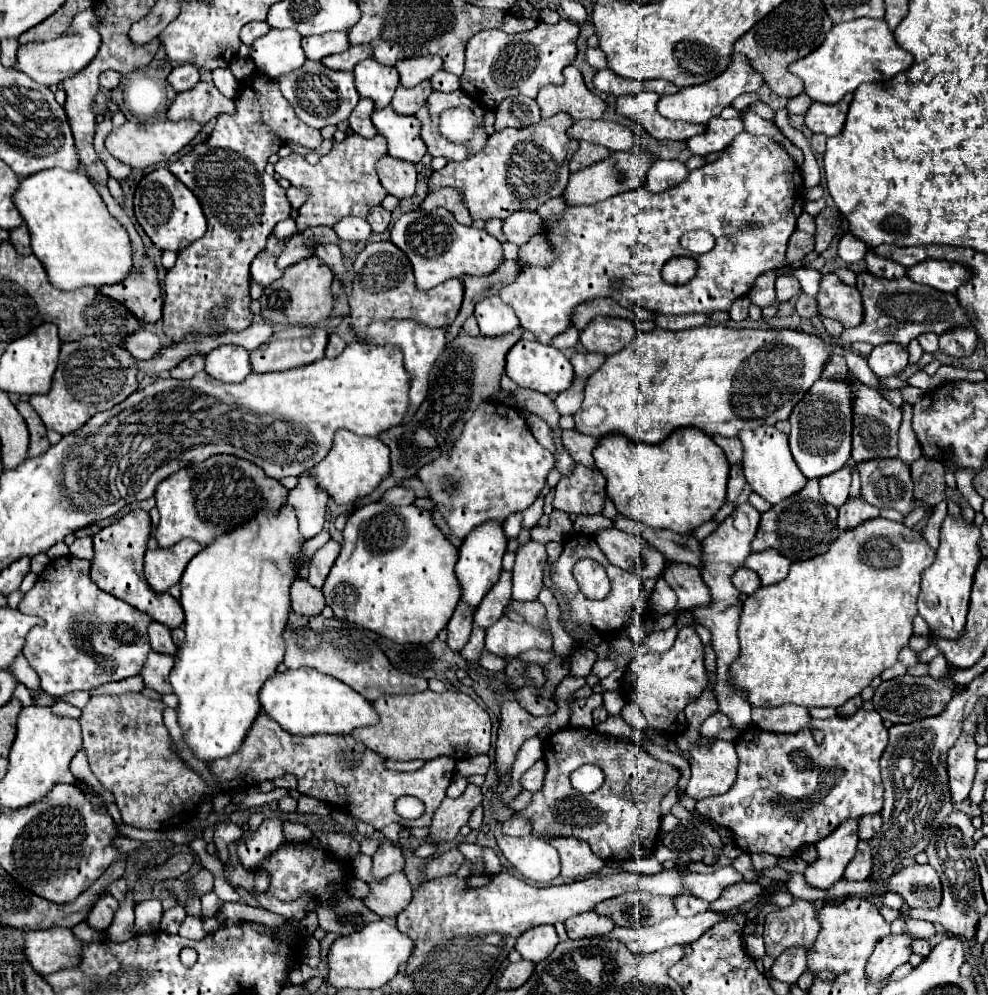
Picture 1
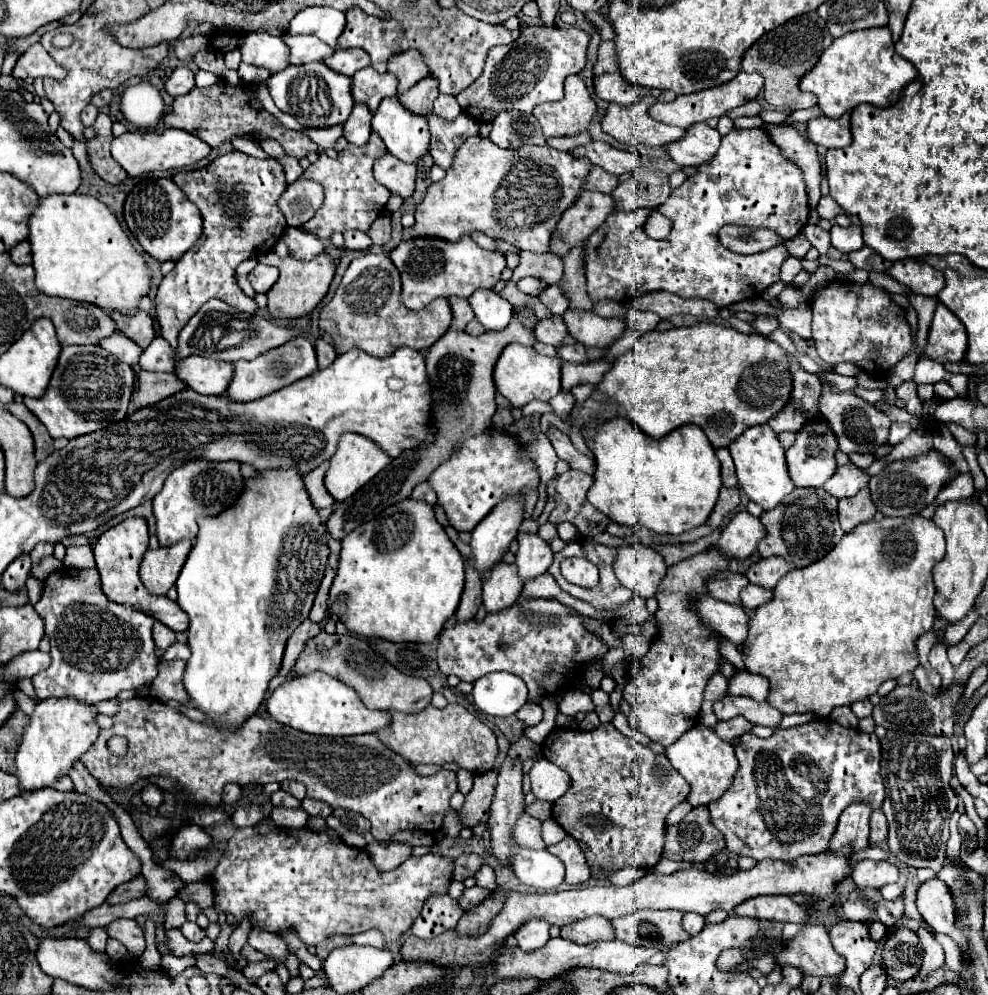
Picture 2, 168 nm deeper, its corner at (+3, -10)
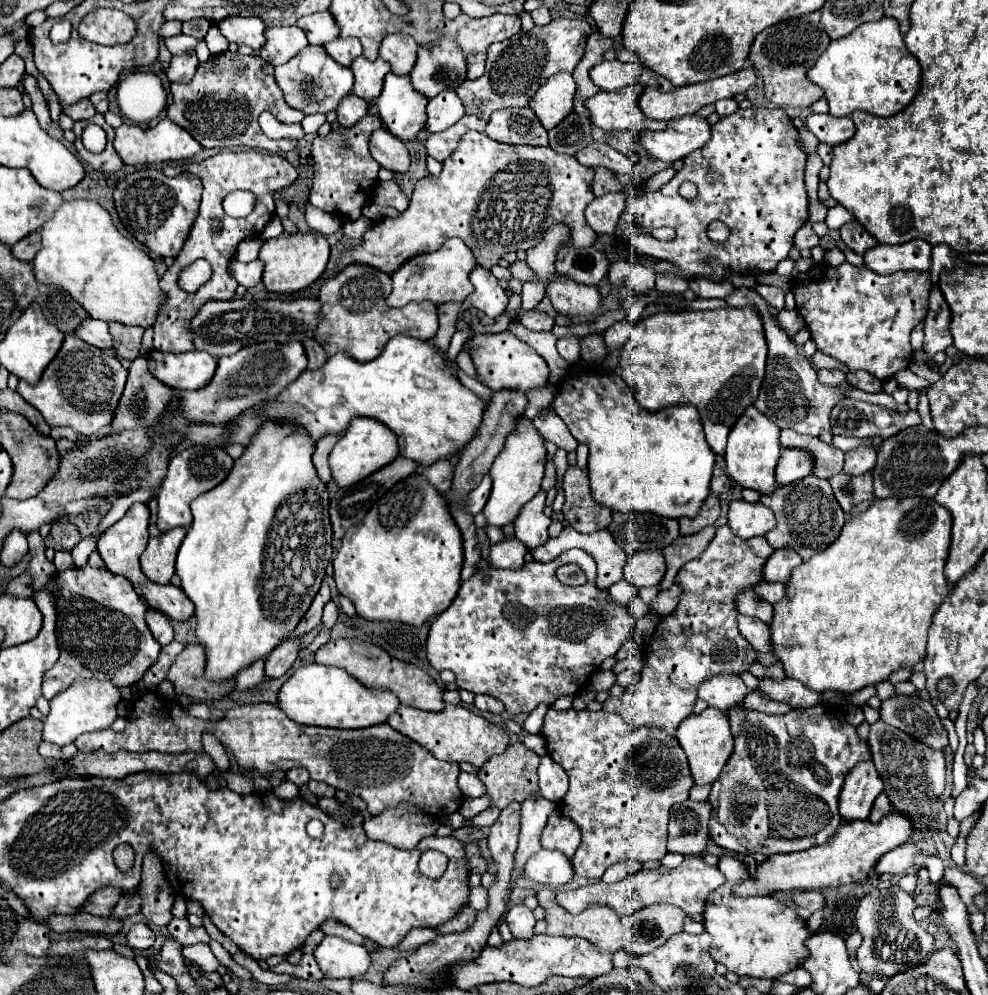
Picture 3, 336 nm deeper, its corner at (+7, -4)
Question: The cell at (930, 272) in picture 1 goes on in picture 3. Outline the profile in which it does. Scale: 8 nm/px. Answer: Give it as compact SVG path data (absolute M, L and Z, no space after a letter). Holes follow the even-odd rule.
M920 238L900 246L878 244L866 250L864 264L876 274L894 274L900 270L928 272L932 264L932 246Z

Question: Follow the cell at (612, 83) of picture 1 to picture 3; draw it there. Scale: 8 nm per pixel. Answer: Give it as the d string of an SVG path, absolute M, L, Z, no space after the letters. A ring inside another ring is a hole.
M602 60L600 64L596 64L590 70L590 78L600 90L606 90L606 92L622 90L624 86L628 86L632 82L638 82L638 80L644 82L644 78L652 80L652 86L660 86L662 92L672 90L672 84L664 76L658 76L656 72L650 72L640 62L626 64L622 60Z

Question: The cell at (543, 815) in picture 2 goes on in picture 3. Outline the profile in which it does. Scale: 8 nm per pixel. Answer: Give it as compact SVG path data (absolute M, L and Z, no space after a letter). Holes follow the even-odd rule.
M522 742L510 744L500 756L494 756L494 760L490 758L490 762L480 768L478 776L486 784L486 794L492 796L492 804L502 810L514 800L524 802L528 796L536 794L538 792L538 776L536 776L538 762L540 762L540 756L532 752L530 748L526 748Z

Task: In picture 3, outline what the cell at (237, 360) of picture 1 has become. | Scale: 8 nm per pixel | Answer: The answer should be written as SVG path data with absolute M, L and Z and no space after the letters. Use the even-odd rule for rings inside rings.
M152 350L148 354L148 370L174 390L198 390L206 386L214 372L216 360L208 352L192 350L184 354L166 354Z

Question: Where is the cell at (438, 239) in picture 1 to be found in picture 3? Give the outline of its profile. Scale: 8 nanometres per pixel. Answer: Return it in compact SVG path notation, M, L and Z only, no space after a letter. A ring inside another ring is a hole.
M448 238L436 252L416 256L392 274L392 292L386 298L386 304L392 308L402 308L412 300L416 302L430 300L436 306L446 302L464 302L466 296L474 292L474 286L468 280L468 274L476 264L478 262L472 250L468 250L468 246L460 242L460 238Z

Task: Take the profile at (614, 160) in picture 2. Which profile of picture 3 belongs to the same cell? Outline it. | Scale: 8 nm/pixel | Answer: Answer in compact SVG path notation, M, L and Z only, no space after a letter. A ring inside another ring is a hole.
M592 142L592 144L588 144L586 148L582 148L576 154L576 160L582 166L588 166L588 168L604 166L604 168L612 170L614 174L632 174L634 166L634 162L626 154L610 148L604 142Z

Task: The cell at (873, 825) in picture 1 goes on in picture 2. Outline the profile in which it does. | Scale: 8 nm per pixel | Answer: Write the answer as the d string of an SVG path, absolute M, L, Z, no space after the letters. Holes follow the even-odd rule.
M872 812L870 816L870 844L880 844L888 836L888 824L884 820L884 812Z

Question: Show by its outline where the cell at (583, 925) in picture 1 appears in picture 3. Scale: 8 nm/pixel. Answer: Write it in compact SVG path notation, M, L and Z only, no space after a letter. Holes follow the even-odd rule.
M540 890L538 892L538 902L546 912L546 934L550 936L576 936L576 938L584 938L590 944L598 946L598 950L602 954L612 954L616 950L622 948L622 918L610 908L610 906L588 906L584 908L580 914L570 914L568 910L564 910L558 902L556 902L556 892L554 890Z

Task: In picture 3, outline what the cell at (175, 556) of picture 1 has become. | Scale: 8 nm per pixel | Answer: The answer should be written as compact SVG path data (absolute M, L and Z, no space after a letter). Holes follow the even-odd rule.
M178 526L174 530L168 530L160 534L158 538L150 538L148 548L144 550L140 564L144 574L156 582L156 584L170 584L170 578L174 576L174 562L176 552L186 536L186 528Z

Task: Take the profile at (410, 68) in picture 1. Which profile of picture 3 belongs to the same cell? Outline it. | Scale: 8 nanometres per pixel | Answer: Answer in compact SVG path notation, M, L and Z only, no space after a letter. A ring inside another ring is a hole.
M390 34L380 44L380 58L392 66L394 74L410 74L416 64L418 44L408 34Z

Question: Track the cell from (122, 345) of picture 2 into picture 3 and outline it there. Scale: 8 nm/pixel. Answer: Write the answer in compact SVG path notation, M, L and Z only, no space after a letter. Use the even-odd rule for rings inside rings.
M86 318L74 332L76 338L84 340L90 346L98 346L98 348L112 348L112 336L108 332L108 324L102 320L94 320L94 318Z

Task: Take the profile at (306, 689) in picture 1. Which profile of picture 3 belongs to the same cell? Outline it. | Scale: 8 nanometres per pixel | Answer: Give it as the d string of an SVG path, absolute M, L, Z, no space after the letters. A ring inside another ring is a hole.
M308 662L300 666L280 688L278 706L298 724L328 726L328 728L368 728L386 722L400 706L400 700L390 690L374 690L362 686L346 670L326 664Z

